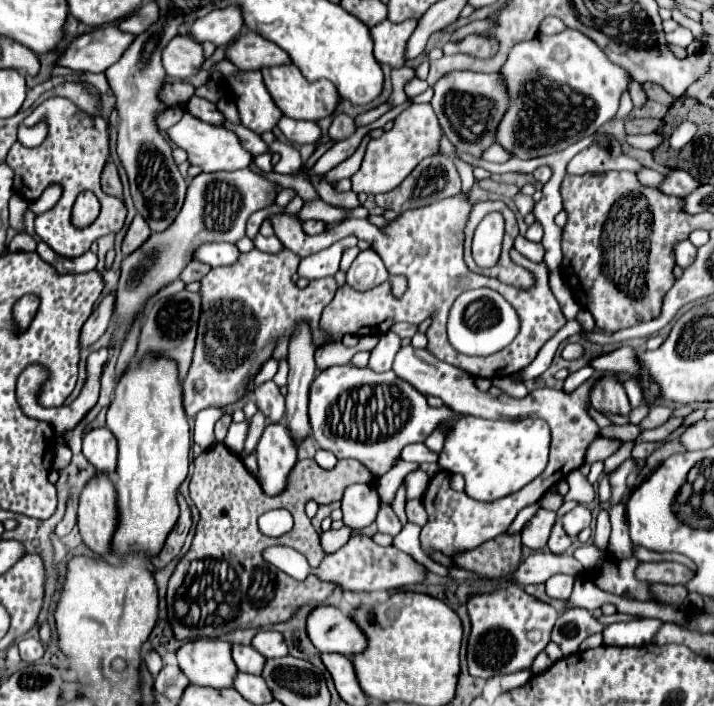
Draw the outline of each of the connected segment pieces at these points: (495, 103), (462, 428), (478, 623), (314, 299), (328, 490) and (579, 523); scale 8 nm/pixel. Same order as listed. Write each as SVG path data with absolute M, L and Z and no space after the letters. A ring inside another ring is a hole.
M451 72L443 76L435 86L435 96L431 100L445 136L459 152L467 152L475 158L481 158L483 152L497 144L495 128L503 120L503 112L511 106L507 98L507 84L499 74L481 74L481 72Z
M463 416L453 424L439 456L439 466L451 474L465 476L465 494L473 500L493 502L509 496L537 478L549 456L549 426L545 420L485 420L477 416Z
M521 586L501 588L489 594L475 594L469 598L471 638L467 648L467 664L471 676L493 678L531 668L533 658L547 646L551 628L557 620L557 610L527 594Z
M251 250L241 254L231 266L211 268L201 280L203 310L199 318L199 334L193 364L183 382L183 404L189 418L209 406L225 408L237 404L245 396L257 370L273 356L279 336L289 340L301 322L309 324L315 346L333 344L333 338L319 328L319 318L337 292L335 278L313 280L301 290L291 282L299 260L301 258L291 250L279 254Z
M213 444L209 450L203 450L193 460L193 466L195 466L195 472L189 482L189 492L201 518L197 522L191 548L177 562L177 568L173 576L169 578L169 590L167 590L167 616L173 628L173 636L177 640L199 640L199 638L219 638L219 636L223 638L235 628L263 628L277 622L287 622L291 616L295 616L295 612L301 606L309 602L321 604L333 594L333 590L337 588L335 584L323 582L315 574L309 574L307 580L299 582L291 578L289 574L281 572L279 568L275 568L273 564L269 564L263 558L263 550L269 546L295 548L307 558L311 568L317 568L327 556L327 552L321 546L319 532L313 528L309 516L305 514L305 502L313 498L317 504L331 504L335 500L341 500L343 490L349 484L371 482L375 476L371 476L371 472L367 472L367 468L359 464L359 460L339 460L333 470L321 468L315 460L299 460L295 468L291 470L291 476L287 478L287 488L279 496L267 496L263 488L259 488L259 480L247 472L243 460L237 454L233 454L225 444ZM273 508L287 508L295 518L295 526L291 528L291 532L279 538L265 536L257 528L257 518Z
M575 506L561 518L561 524L571 538L577 538L577 534L591 524L591 512L585 506Z

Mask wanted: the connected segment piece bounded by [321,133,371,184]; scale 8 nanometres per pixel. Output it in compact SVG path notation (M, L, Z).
M368 133L362 139L359 148L355 150L355 154L353 154L353 156L349 156L347 160L343 160L339 166L335 166L333 170L329 170L327 174L323 174L323 178L321 178L321 180L325 180L327 184L333 184L335 180L341 180L341 178L351 178L351 176L359 170L361 158L363 158L366 146L370 140L370 133Z

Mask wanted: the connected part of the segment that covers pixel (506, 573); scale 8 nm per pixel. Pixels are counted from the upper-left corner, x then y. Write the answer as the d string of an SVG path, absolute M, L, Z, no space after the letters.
M499 534L493 540L483 542L471 552L457 552L451 556L457 568L475 572L487 580L509 578L521 564L521 534Z

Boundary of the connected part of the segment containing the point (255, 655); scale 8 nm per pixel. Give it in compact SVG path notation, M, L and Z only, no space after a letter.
M235 644L233 646L233 660L235 660L239 672L247 672L247 674L261 674L263 672L265 656L259 656L259 652L255 652L255 648L251 648L251 646Z

